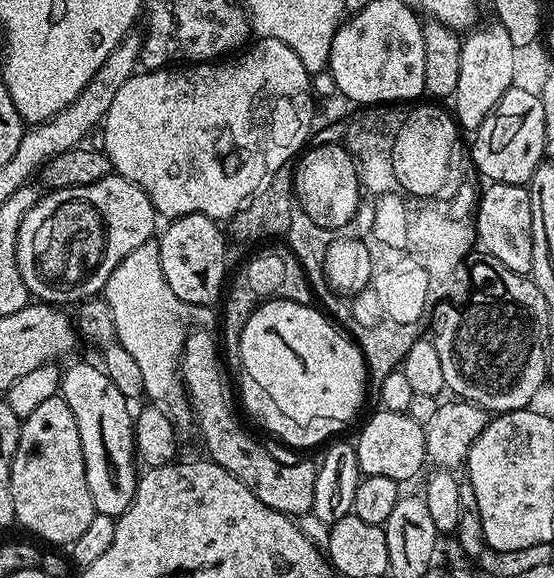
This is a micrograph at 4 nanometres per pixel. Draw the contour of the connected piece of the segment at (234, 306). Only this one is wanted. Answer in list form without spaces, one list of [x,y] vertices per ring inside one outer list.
[[[277,245],[266,246],[269,247],[266,251],[261,251],[254,259],[247,260],[238,269],[237,276],[234,279],[232,276],[231,282],[228,284],[227,294],[223,299],[223,304],[225,303],[223,355],[226,360],[235,360],[241,356],[243,325],[247,325],[247,321],[256,307],[269,303],[273,299],[308,304],[314,302],[313,287],[309,283],[309,275],[305,272],[305,266],[294,257],[288,246],[286,248],[273,246]]]

